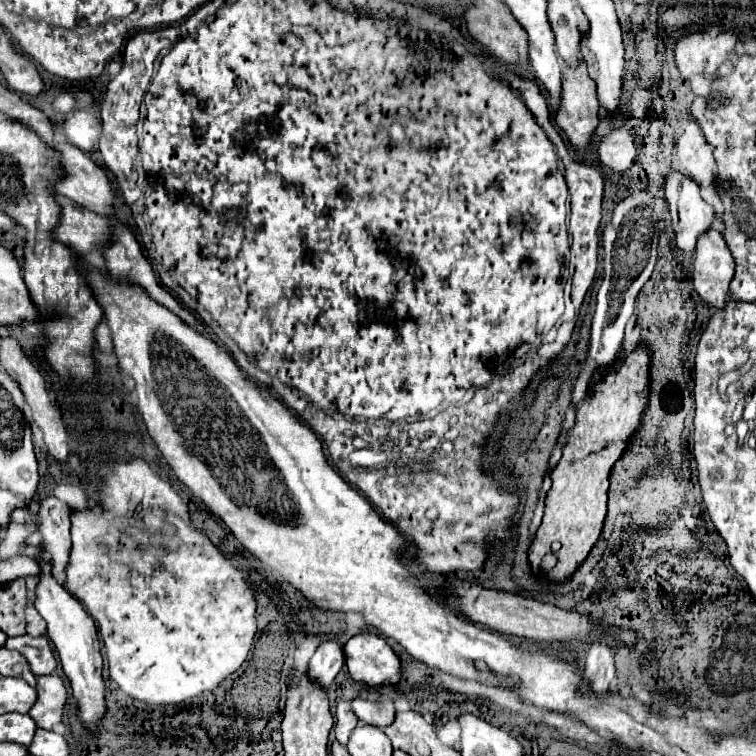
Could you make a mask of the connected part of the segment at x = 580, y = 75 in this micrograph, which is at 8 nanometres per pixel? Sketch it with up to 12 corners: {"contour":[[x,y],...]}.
{"contour":[[585,60],[565,66],[555,124],[577,154],[599,124],[597,86]]}

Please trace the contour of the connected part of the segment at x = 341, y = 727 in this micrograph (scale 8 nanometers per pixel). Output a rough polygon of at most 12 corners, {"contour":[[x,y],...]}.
{"contour":[[349,702],[335,710],[335,738],[345,746],[357,716]]}

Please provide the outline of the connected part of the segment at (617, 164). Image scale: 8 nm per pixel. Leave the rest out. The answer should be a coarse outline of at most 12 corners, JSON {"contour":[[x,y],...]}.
{"contour":[[613,128],[599,140],[601,164],[625,172],[635,158],[633,138]]}

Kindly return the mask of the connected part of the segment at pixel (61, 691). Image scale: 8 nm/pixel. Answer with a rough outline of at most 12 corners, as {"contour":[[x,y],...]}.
{"contour":[[59,676],[37,678],[29,710],[37,728],[63,718],[67,688]]}

